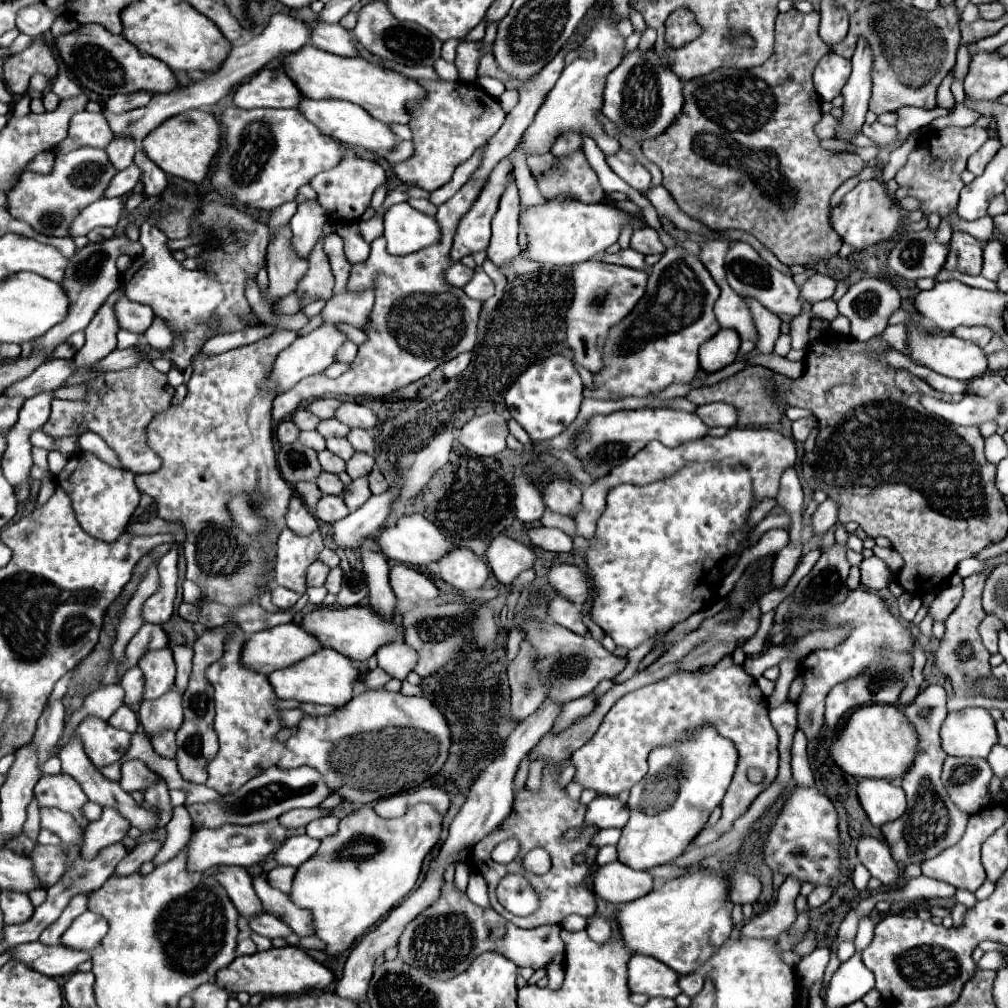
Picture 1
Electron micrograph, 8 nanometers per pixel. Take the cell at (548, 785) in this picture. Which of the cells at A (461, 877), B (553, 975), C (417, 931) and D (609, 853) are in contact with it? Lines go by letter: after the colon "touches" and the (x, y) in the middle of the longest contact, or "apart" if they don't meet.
A: touches (468, 866)
B: apart
C: touches (518, 925)
D: touches (595, 857)

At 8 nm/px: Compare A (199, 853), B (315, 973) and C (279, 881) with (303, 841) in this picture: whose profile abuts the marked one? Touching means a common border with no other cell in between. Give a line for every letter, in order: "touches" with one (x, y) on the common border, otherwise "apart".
A: touches (288, 838)
B: apart
C: touches (288, 865)

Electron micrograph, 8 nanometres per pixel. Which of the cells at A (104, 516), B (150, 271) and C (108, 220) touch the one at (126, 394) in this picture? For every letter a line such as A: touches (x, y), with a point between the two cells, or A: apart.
A: touches (127, 470)
B: apart
C: apart

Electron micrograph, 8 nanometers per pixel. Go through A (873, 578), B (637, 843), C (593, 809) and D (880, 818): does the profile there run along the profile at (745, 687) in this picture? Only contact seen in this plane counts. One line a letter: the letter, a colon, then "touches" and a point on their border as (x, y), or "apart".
A: apart
B: touches (684, 736)
C: touches (607, 794)
D: apart

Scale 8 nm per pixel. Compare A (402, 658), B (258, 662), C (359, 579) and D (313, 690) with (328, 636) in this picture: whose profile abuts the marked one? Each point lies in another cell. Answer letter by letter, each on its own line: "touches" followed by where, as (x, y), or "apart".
A: touches (386, 643)
B: touches (311, 633)
C: touches (347, 606)
D: touches (338, 652)

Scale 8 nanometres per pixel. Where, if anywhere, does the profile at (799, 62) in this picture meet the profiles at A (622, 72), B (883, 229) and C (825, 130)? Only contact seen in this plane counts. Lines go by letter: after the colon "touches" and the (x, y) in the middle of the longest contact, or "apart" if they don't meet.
A: touches (673, 120)
B: touches (834, 231)
C: touches (814, 128)

